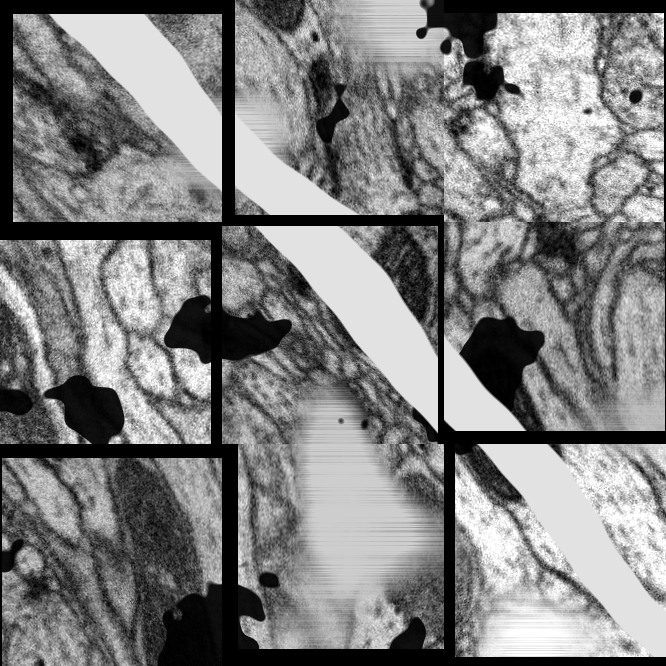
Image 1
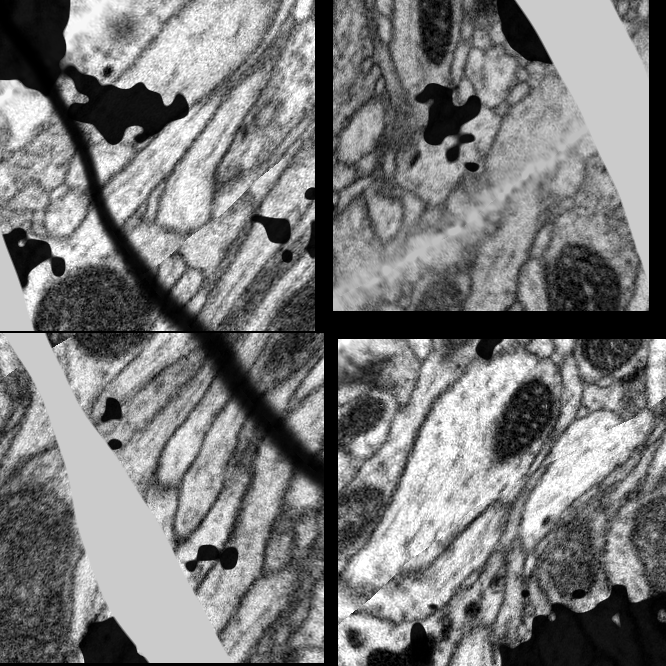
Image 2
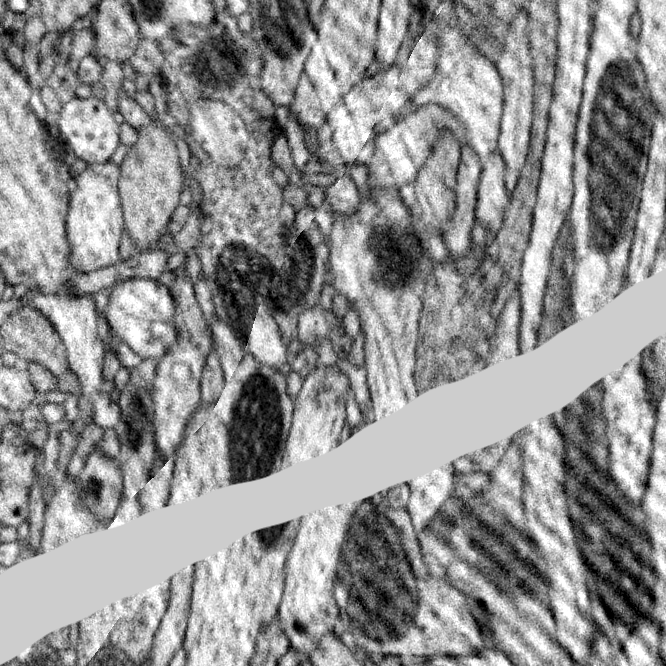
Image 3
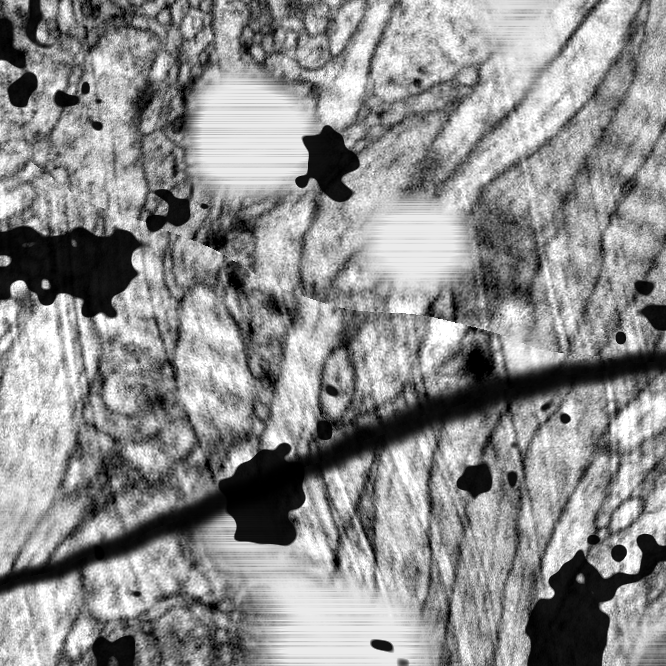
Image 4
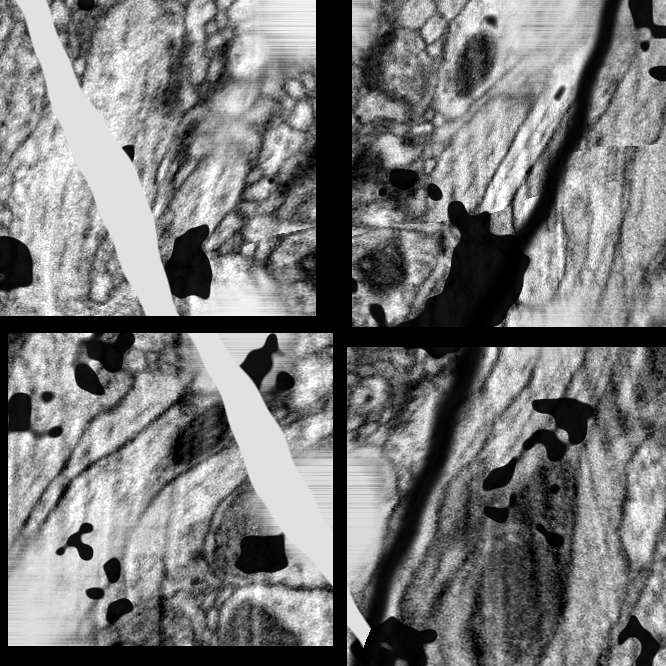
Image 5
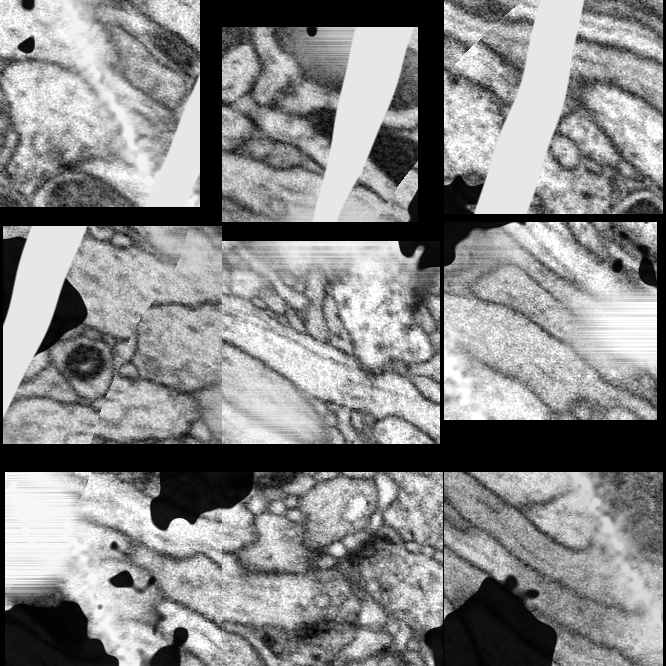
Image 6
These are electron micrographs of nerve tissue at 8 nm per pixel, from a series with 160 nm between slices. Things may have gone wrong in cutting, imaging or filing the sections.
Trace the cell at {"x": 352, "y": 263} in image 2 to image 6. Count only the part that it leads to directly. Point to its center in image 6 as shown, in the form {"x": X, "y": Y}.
{"x": 336, "y": 508}

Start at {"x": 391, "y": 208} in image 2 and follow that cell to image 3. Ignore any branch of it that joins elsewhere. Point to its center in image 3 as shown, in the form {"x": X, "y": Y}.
{"x": 74, "y": 318}

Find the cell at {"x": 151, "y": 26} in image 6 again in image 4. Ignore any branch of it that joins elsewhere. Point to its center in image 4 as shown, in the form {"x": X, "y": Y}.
{"x": 94, "y": 446}

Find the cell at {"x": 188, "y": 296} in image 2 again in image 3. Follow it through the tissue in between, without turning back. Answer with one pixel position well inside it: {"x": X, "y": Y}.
{"x": 492, "y": 202}

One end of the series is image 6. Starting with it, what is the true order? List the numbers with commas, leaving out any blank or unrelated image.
6, 4, 5, 1, 3, 2

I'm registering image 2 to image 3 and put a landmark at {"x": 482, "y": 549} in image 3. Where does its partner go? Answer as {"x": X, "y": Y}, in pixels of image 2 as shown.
{"x": 6, "y": 571}

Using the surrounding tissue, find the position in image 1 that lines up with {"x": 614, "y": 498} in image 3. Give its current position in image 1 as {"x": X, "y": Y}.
{"x": 157, "y": 617}

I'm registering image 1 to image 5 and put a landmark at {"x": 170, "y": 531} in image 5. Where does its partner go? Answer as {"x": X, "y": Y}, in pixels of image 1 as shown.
{"x": 509, "y": 558}

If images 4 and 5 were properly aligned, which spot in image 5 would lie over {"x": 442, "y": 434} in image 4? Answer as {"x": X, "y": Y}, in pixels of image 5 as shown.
{"x": 492, "y": 445}

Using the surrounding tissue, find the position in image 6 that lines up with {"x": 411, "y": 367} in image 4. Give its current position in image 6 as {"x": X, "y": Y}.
{"x": 141, "y": 633}

